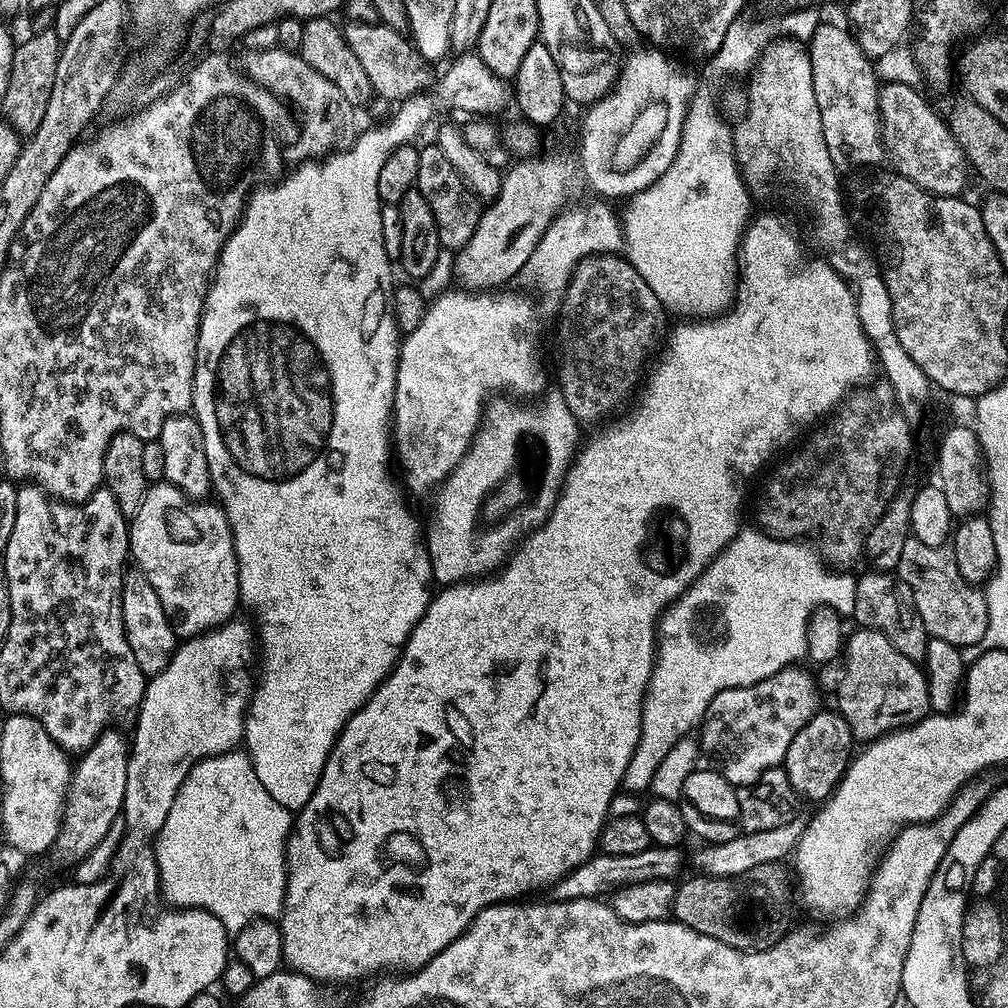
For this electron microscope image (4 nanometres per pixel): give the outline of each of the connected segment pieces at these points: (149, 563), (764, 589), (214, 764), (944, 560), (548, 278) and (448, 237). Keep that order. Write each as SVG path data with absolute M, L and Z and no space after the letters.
M152 482L142 498L142 506L138 506L138 514L130 517L128 551L131 559L136 559L135 567L150 578L154 594L158 594L158 602L162 602L162 610L166 610L166 618L180 638L198 636L224 624L237 615L236 604L238 608L241 603L240 567L230 522L219 503L208 503L193 502L185 492L170 483Z
M748 526L741 527L740 533L736 535L736 539L724 548L720 557L716 559L707 570L705 570L699 579L695 581L680 596L675 605L661 617L658 625L658 649L656 652L656 665L652 668L652 678L648 683L648 692L644 695L644 709L642 710L642 734L638 738L638 746L634 750L634 754L630 758L630 766L626 766L626 774L622 785L623 791L628 792L644 792L647 793L652 787L652 779L658 771L658 766L666 759L673 749L674 744L680 739L687 737L693 730L701 727L706 710L710 706L710 702L722 690L730 690L731 688L745 688L751 684L762 682L766 678L770 678L783 671L784 668L791 668L801 663L807 653L807 626L811 618L821 610L827 610L837 614L841 618L852 616L854 610L854 594L856 593L857 577L851 576L848 570L833 570L826 563L823 556L811 543L795 540L780 540L777 536L769 536L767 532L759 527Z
M233 750L224 753L223 756L211 756L205 760L199 760L190 770L190 774L186 774L186 778L174 798L174 806L170 806L170 814L166 814L166 822L154 845L156 865L160 868L160 891L163 899L169 905L178 908L201 908L214 914L214 918L218 918L218 922L222 922L222 926L230 934L240 932L243 927L248 923L254 923L255 920L275 921L284 910L284 895L288 885L288 837L292 834L293 823L293 813L278 806L278 802L274 802L274 798L270 798L266 786L262 786L262 782L258 782L258 774L254 770L252 759L248 756L247 751Z
M909 538L906 546L902 546L898 575L902 582L906 582L906 586L910 586L910 590L914 594L914 606L926 626L929 637L950 642L961 650L967 650L971 644L979 645L980 639L984 637L988 629L986 598L977 585L968 584L966 578L962 578L962 574L958 574L956 559L952 556L951 551L945 550L943 547L926 546L923 542Z
M596 202L586 208L565 210L556 216L554 222L542 234L538 246L534 246L534 254L530 254L527 275L540 280L541 288L546 292L563 294L577 264L587 256L610 256L619 253L625 247L624 230L621 217L611 208L611 203Z
M428 142L428 145L420 148L418 178L415 187L430 205L430 214L434 214L441 249L464 248L466 242L470 242L470 238L474 238L474 230L478 230L482 201L476 191L462 178L462 174L458 174L458 170L454 170L454 166L450 166L446 154L442 154L442 150L436 147L435 143Z

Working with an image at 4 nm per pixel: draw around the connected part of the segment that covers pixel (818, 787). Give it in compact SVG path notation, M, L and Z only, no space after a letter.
M817 711L816 715L810 718L810 722L806 722L806 726L802 726L798 734L794 734L794 742L790 742L790 750L786 750L786 758L782 766L790 778L790 786L794 786L796 795L805 801L827 800L840 784L854 755L852 731L846 718L840 715L839 711L831 711Z

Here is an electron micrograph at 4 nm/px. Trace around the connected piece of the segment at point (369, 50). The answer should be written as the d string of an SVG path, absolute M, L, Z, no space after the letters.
M348 20L343 25L342 31L350 50L354 50L354 54L358 57L358 63L362 66L366 78L370 78L373 93L379 99L381 96L384 100L399 102L411 96L419 96L433 87L433 65L421 58L420 52L405 33L385 24L367 24L353 20Z

